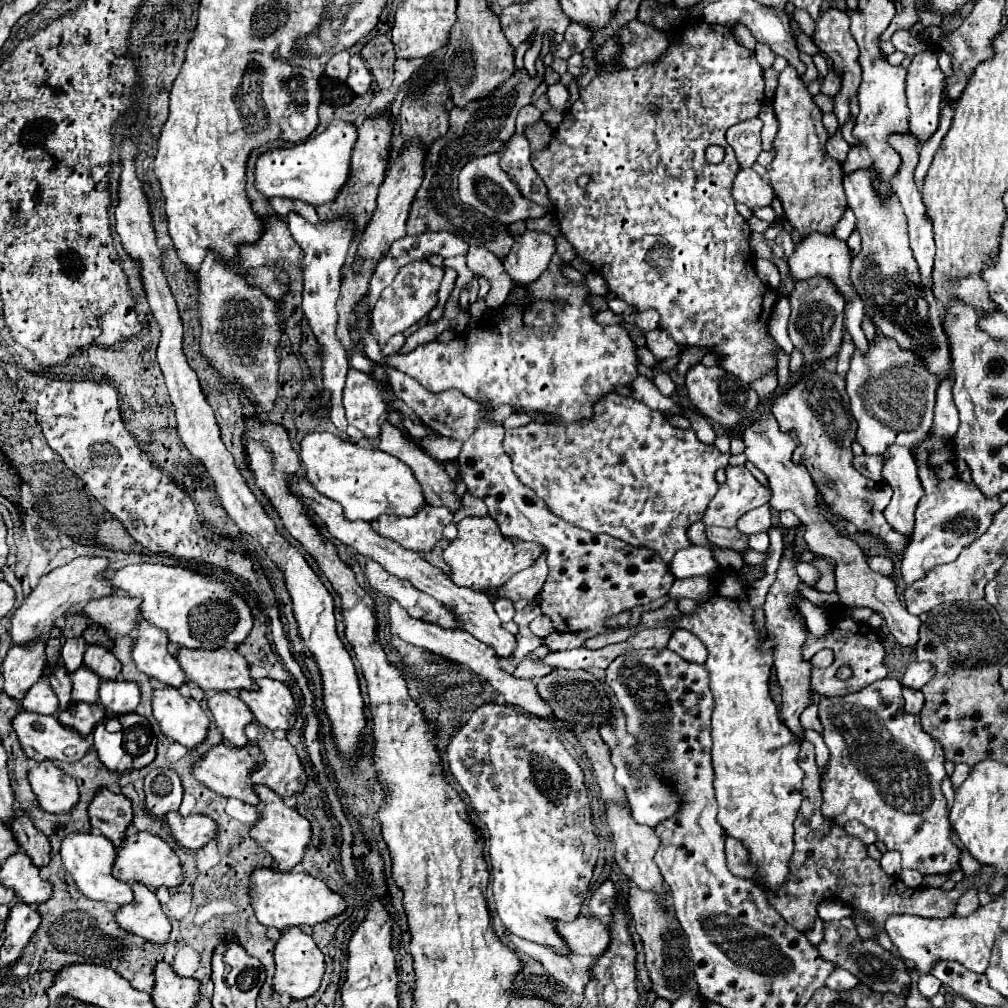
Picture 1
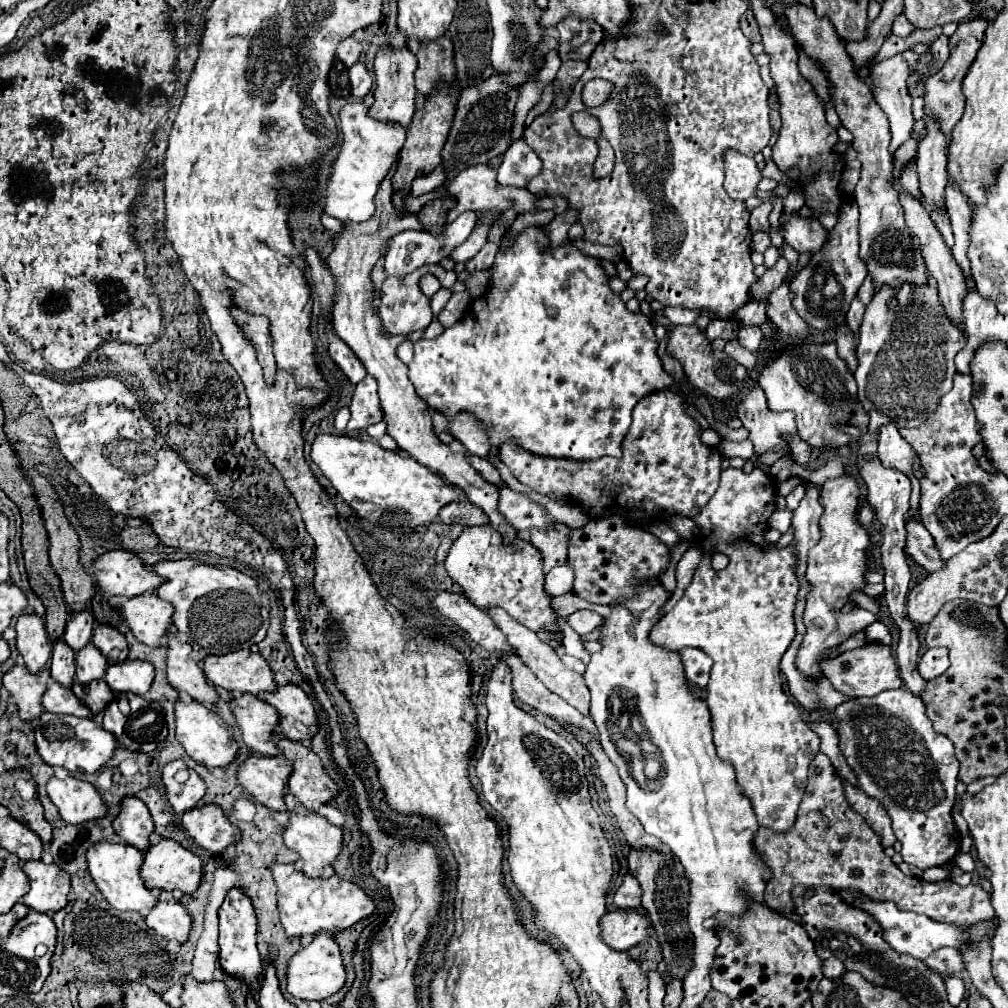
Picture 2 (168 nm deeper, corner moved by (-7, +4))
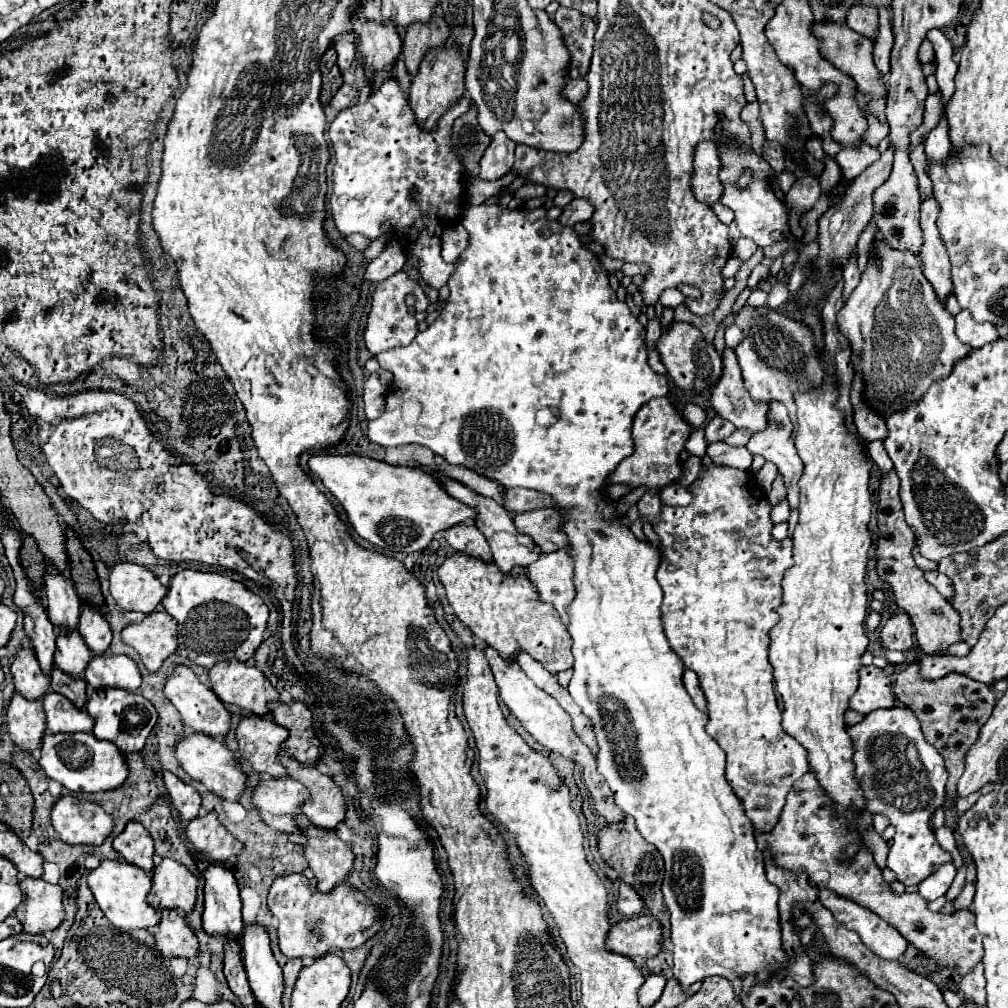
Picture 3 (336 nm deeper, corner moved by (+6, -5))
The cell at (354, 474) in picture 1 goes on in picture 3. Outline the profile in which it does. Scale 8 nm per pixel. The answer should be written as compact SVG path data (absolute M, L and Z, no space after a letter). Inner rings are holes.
M315 454L307 466L341 502L355 532L385 552L409 554L423 550L435 532L475 518L473 508L451 498L431 474L415 468L391 466L357 454Z

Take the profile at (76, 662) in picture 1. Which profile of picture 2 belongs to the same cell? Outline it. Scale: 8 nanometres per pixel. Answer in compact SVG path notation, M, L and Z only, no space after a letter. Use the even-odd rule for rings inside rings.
M88 605L88 609L78 611L78 613L70 613L70 619L66 623L64 635L62 639L74 649L82 649L90 637L92 637L92 629L94 629L94 617L92 617L92 607Z

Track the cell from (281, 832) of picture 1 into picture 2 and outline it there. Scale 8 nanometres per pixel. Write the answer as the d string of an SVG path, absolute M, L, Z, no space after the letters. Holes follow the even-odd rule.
M286 795L286 805L292 817L290 817L288 827L284 829L284 843L300 855L302 871L308 877L322 877L324 869L330 867L342 851L342 829L332 825L328 819L320 817L318 813L302 809L300 801L296 801L292 795Z

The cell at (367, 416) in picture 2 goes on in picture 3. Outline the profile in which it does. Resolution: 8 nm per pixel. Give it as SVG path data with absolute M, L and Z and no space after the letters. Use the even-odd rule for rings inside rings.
M365 374L363 382L363 404L365 404L365 418L373 420L383 412L385 406L385 392L387 388L381 386L379 374Z

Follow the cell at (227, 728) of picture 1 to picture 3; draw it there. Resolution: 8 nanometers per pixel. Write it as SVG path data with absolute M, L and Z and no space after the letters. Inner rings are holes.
M243 716L235 730L235 738L239 754L253 766L255 772L287 776L285 768L277 762L277 752L287 738L287 730L283 726L275 724L269 716Z

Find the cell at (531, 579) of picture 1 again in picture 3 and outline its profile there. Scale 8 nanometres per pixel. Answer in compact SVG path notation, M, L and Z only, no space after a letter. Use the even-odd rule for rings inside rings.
M543 508L515 514L513 522L521 534L529 536L541 548L541 556L547 556L567 544L567 534L563 534L563 514L559 510Z

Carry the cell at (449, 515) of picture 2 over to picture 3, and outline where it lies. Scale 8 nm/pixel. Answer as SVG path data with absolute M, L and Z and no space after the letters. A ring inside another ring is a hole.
M473 522L455 524L449 530L443 530L443 538L451 544L451 548L459 552L465 552L469 556L477 556L483 560L491 560L489 544Z

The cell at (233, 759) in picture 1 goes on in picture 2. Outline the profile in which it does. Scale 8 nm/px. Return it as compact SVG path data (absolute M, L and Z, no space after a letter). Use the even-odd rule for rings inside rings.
M252 755L240 765L238 781L252 795L254 801L262 803L272 811L286 811L284 795L288 777L292 775L292 761L280 757L258 757Z

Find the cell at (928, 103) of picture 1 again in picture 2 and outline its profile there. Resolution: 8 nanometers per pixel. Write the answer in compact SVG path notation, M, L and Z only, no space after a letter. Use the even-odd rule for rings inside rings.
M930 119L926 123L926 137L918 149L918 177L920 177L920 191L924 193L924 203L930 209L946 211L944 205L944 187L948 181L946 175L946 137L936 127L936 121Z

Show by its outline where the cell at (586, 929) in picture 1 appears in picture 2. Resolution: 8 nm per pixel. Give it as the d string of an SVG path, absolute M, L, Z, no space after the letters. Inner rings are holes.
M612 911L600 921L602 939L612 949L628 951L650 939L652 921L642 911Z

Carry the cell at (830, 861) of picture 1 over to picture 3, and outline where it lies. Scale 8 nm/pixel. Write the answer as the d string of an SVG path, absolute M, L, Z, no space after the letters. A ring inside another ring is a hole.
M815 772L803 774L791 792L787 794L787 804L781 812L777 826L769 834L757 834L757 848L769 852L775 866L785 868L795 874L807 874L809 884L815 888L827 888L835 894L855 900L865 908L873 910L885 922L895 926L917 950L933 958L939 966L955 970L959 976L969 974L983 956L981 934L975 926L975 914L971 910L955 912L931 912L929 902L919 892L897 894L885 884L879 866L873 860L871 850L865 844L859 846L857 854L851 860L845 860L843 854L849 844L859 844L859 834L849 830L847 818L839 816L833 800L821 788Z

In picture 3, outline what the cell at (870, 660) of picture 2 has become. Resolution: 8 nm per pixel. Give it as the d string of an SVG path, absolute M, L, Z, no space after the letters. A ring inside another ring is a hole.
M877 666L859 668L859 688L849 698L849 708L859 714L869 714L877 708L895 706L895 696L891 690L891 676Z

